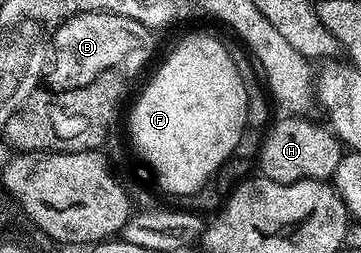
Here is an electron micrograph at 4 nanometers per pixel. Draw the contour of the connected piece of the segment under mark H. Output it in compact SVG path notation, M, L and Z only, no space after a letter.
M283 117L270 124L267 136L259 147L259 167L262 178L278 183L296 183L306 179L330 180L345 154L344 144L335 138L335 132L323 127L311 117Z

